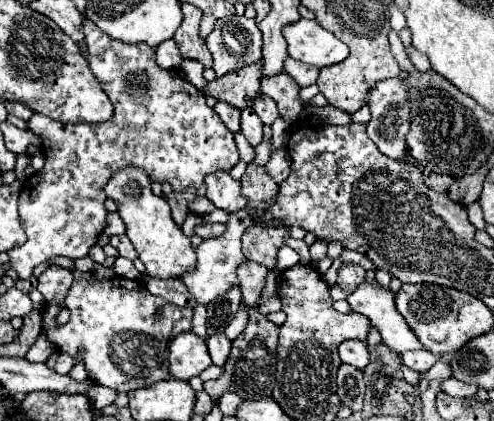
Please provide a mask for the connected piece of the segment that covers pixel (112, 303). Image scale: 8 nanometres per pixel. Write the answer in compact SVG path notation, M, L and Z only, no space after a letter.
M69 268L73 272L73 284L67 290L67 296L61 304L61 308L71 310L71 320L63 326L57 324L57 312L59 304L49 304L45 308L43 316L43 330L47 334L47 340L55 344L61 352L69 354L75 362L81 362L87 370L87 378L95 384L113 388L117 392L133 392L137 388L151 386L159 380L171 378L169 374L169 340L173 336L175 324L187 326L185 330L191 330L191 318L193 308L179 308L175 304L169 304L163 298L153 296L141 282L127 280L121 276L113 276L107 280L95 278L95 272L79 272L75 268Z

